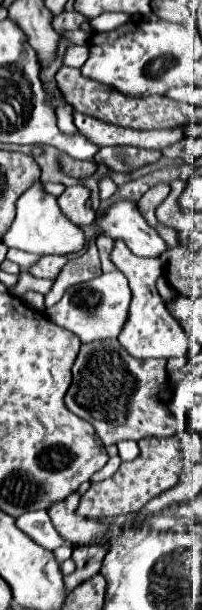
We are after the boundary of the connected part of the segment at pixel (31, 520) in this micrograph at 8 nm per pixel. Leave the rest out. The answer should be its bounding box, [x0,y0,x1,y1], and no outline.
[16,509,76,551]

